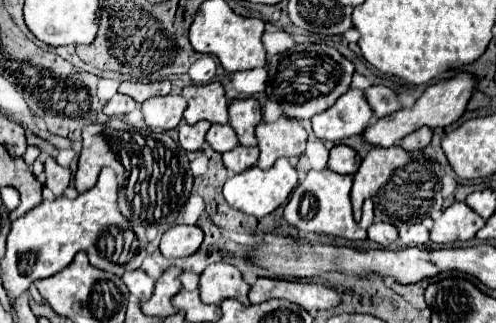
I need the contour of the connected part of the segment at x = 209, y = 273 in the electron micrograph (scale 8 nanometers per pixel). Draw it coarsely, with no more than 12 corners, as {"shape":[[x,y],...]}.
{"shape":[[215,265],[199,277],[203,303],[233,297],[249,305],[239,269]]}

